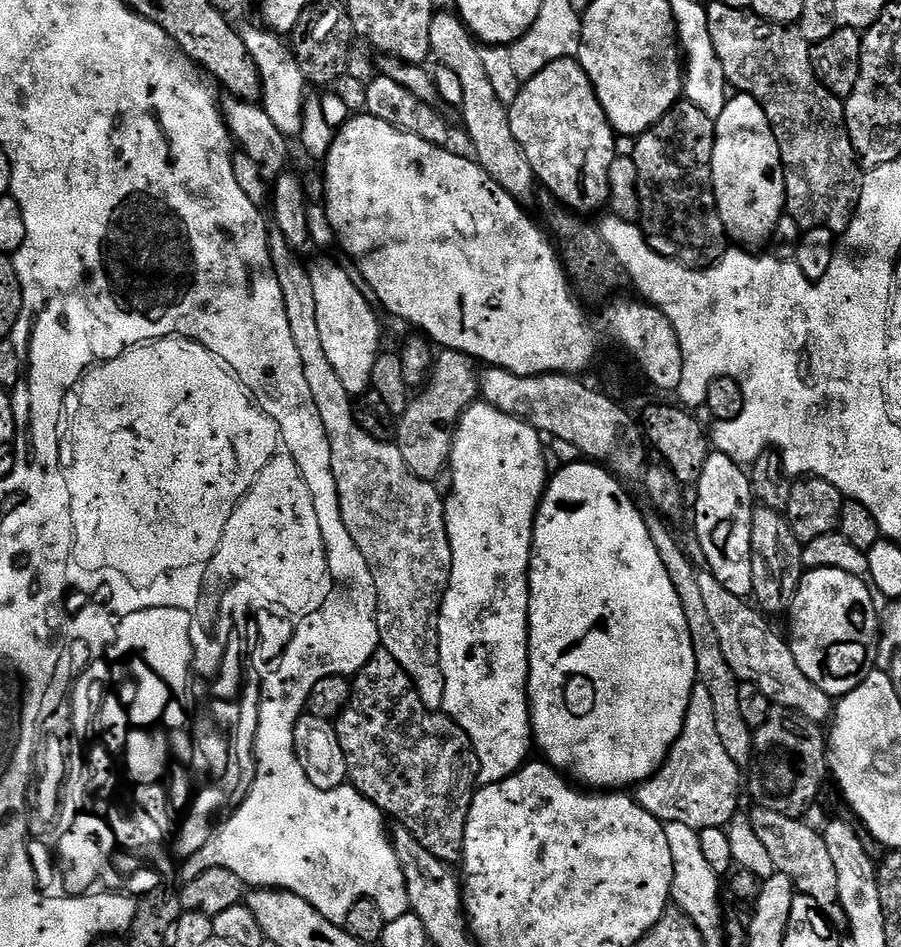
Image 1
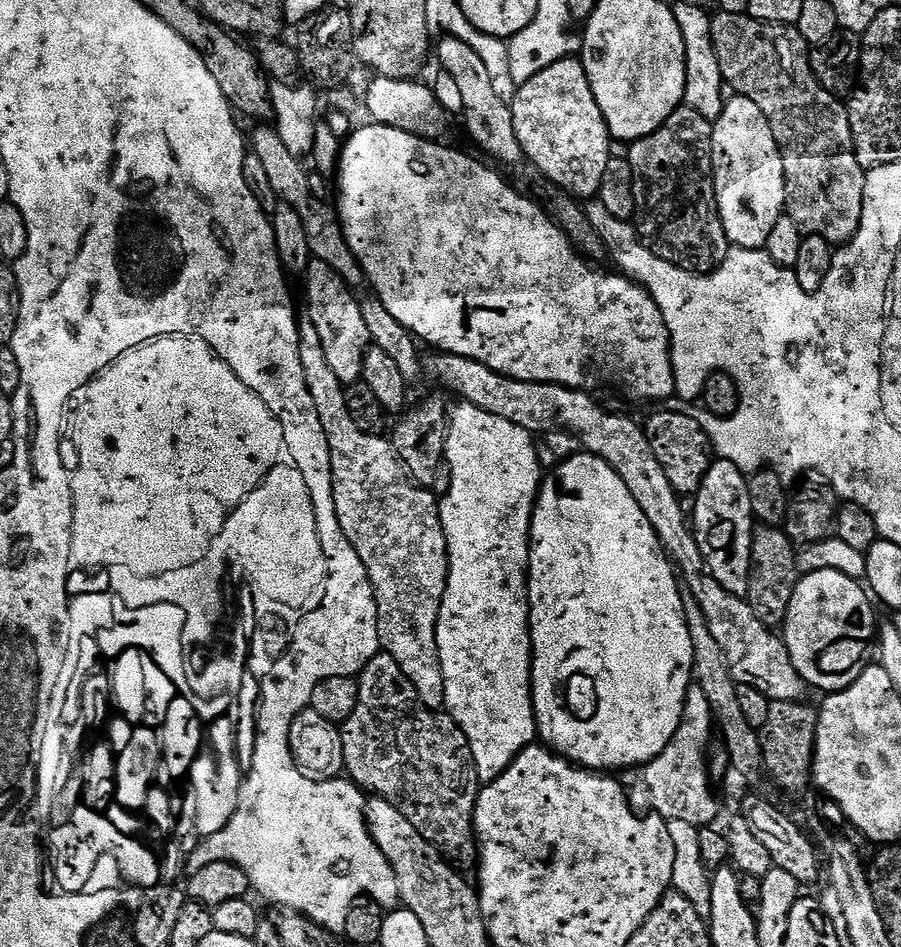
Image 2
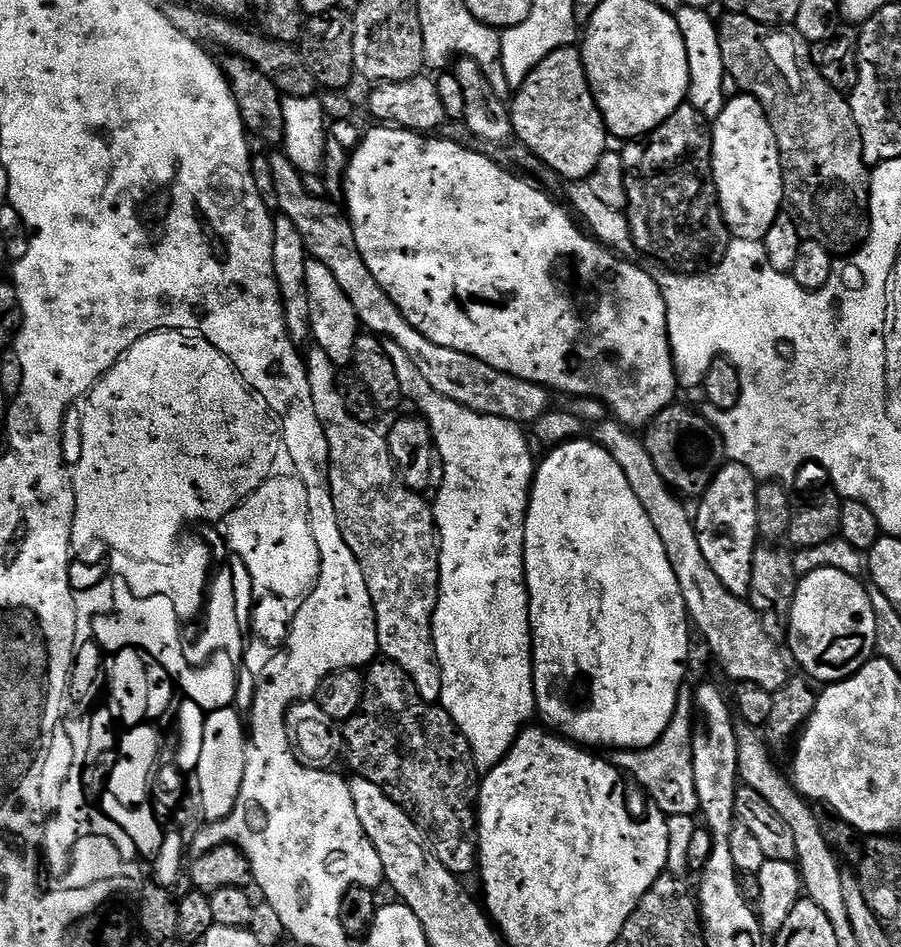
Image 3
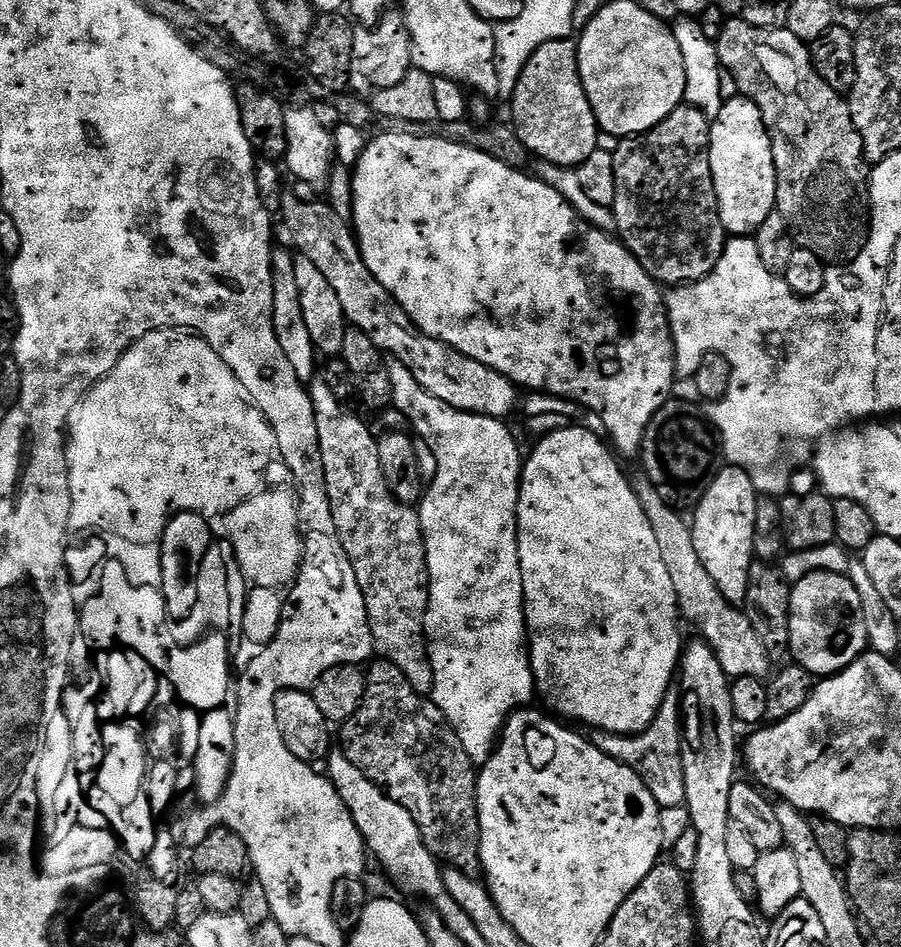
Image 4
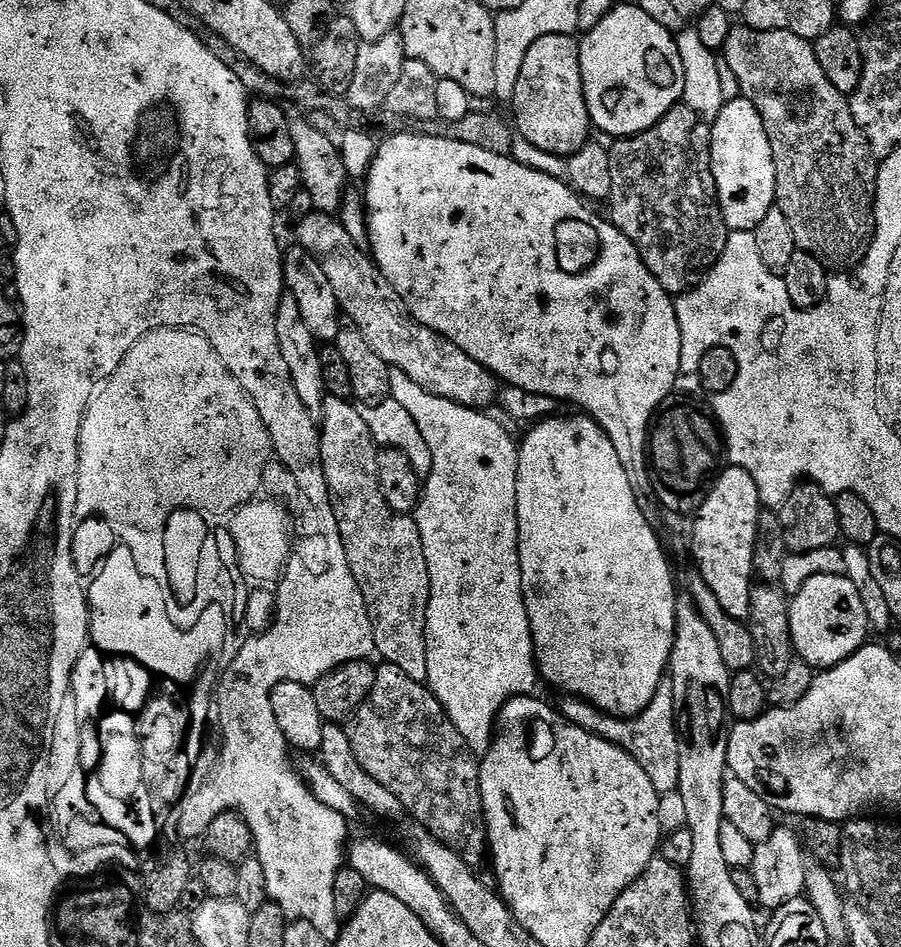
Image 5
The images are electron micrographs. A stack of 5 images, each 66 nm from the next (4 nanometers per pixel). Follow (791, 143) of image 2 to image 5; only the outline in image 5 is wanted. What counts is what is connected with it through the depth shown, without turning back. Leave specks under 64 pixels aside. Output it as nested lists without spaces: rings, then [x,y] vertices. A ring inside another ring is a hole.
[[[747,26],[733,27],[729,36],[725,40],[724,47],[722,49],[722,60],[730,64],[734,75],[738,78],[738,86],[742,93],[743,99],[749,100],[752,105],[758,110],[758,114],[762,114],[762,122],[766,126],[766,134],[770,138],[770,146],[772,147],[772,153],[774,154],[774,166],[776,167],[776,202],[775,207],[782,210],[782,214],[786,214],[786,222],[790,222],[790,231],[794,234],[794,242],[796,243],[797,249],[801,252],[809,252],[814,258],[818,258],[823,262],[824,267],[829,270],[855,270],[864,263],[864,256],[868,252],[869,246],[872,244],[872,238],[876,234],[876,174],[878,171],[878,160],[877,157],[872,154],[872,147],[868,145],[868,140],[863,134],[860,133],[860,127],[854,122],[854,114],[852,113],[852,106],[849,97],[843,96],[838,90],[834,90],[834,86],[830,86],[830,78],[826,78],[826,74],[822,74],[822,66],[818,66],[818,58],[816,57],[815,47],[809,41],[803,40],[796,34],[785,30],[782,32],[759,32],[753,28]]]

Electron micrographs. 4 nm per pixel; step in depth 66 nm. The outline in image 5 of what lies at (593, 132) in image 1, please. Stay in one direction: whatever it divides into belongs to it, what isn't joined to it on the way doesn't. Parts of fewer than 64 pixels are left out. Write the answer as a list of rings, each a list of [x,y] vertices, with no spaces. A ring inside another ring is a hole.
[[[546,34],[542,38],[533,40],[526,50],[526,58],[522,58],[516,84],[510,89],[512,96],[512,116],[516,119],[515,131],[518,136],[532,143],[538,150],[552,155],[570,157],[584,144],[589,143],[592,120],[588,117],[588,107],[582,86],[582,66],[580,65],[580,40],[575,35],[567,36]]]

